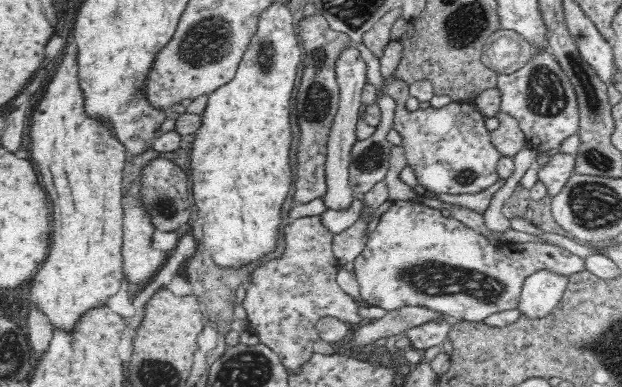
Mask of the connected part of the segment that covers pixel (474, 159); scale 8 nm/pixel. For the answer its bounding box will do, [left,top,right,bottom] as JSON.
[380,40,503,194]

